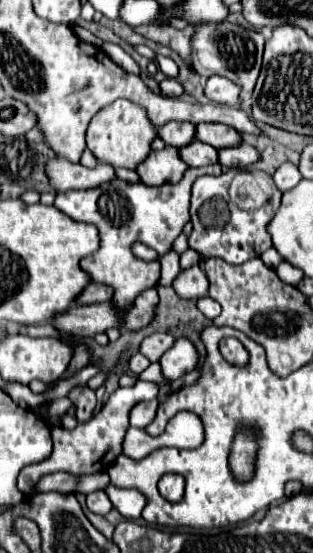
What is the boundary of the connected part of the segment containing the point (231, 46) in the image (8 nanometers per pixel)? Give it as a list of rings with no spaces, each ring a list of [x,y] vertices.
[[[221,21],[221,23],[195,25],[195,33],[191,35],[191,65],[205,79],[211,75],[221,75],[231,79],[241,89],[253,91],[261,69],[263,45],[265,39],[259,31],[241,27],[237,23]]]

